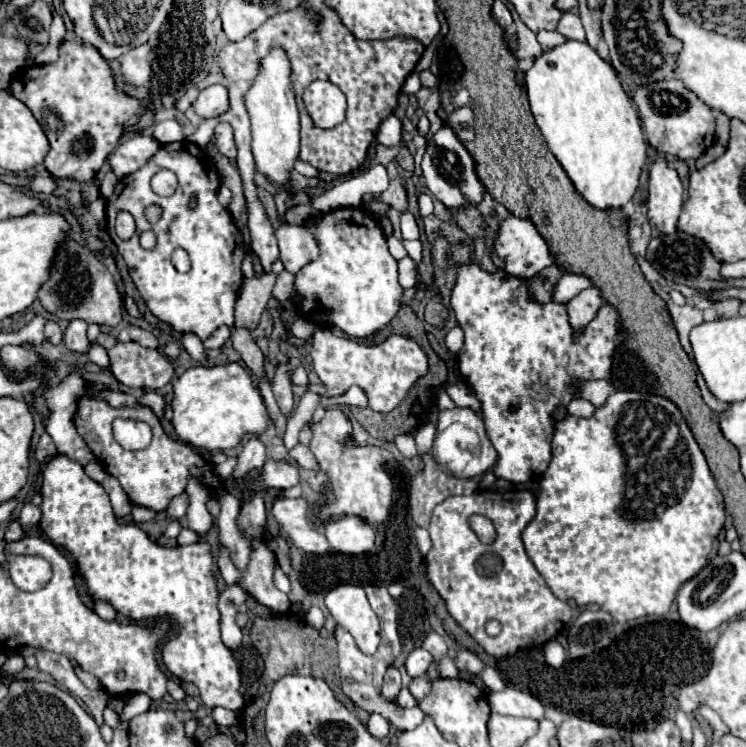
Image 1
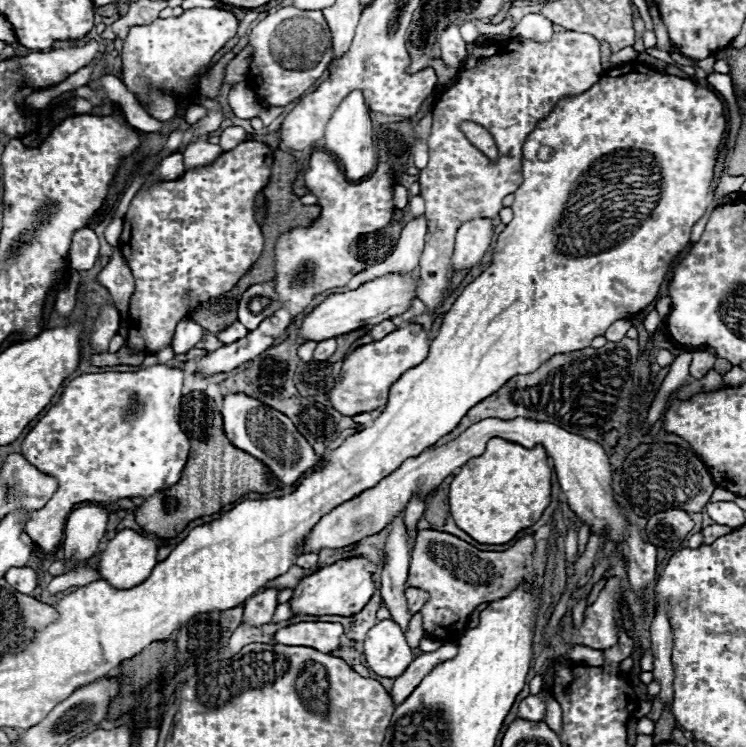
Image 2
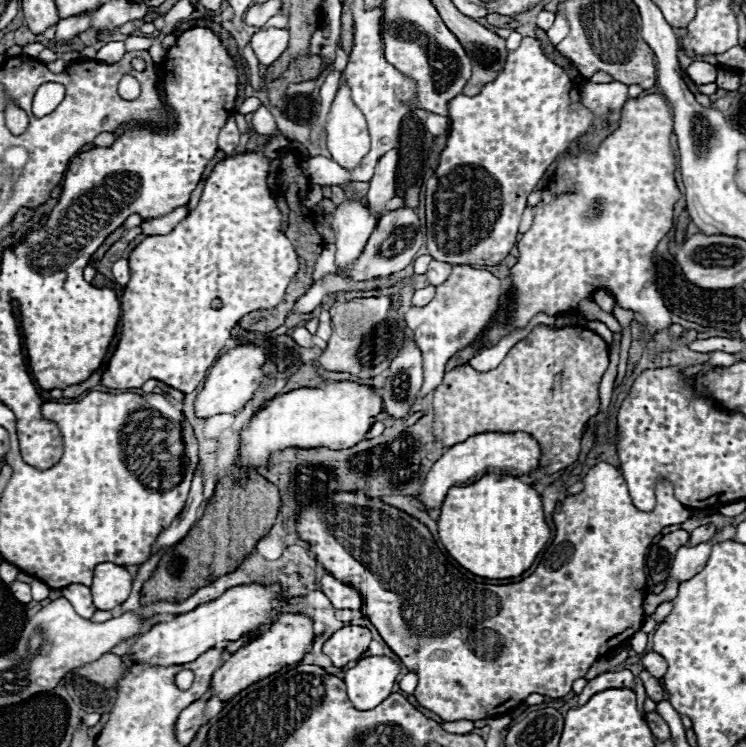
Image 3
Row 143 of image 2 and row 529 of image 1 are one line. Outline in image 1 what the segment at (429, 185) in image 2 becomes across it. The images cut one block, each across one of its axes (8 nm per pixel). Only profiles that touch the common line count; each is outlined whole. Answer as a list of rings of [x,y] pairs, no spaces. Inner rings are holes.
[[[508,490],[508,492],[474,492],[470,496],[450,496],[434,508],[432,522],[430,522],[430,538],[432,548],[426,554],[426,576],[438,594],[444,598],[448,614],[458,622],[458,626],[468,632],[488,654],[492,656],[508,656],[518,648],[534,648],[550,642],[572,618],[572,608],[568,602],[556,598],[550,588],[546,586],[540,572],[534,568],[530,558],[524,552],[522,544],[522,530],[528,526],[528,520],[536,516],[536,498],[528,490]],[[470,514],[482,514],[490,518],[496,526],[496,540],[492,544],[482,544],[476,534],[468,526]],[[496,618],[502,624],[502,632],[494,638],[486,636],[484,622]]]

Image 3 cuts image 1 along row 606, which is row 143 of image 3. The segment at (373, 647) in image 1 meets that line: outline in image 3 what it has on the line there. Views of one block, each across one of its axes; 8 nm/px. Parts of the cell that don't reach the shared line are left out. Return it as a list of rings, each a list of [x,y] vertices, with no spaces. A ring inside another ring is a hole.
[[[340,86],[326,122],[326,144],[332,160],[354,170],[370,150],[370,134],[364,116],[354,106],[348,86]]]

